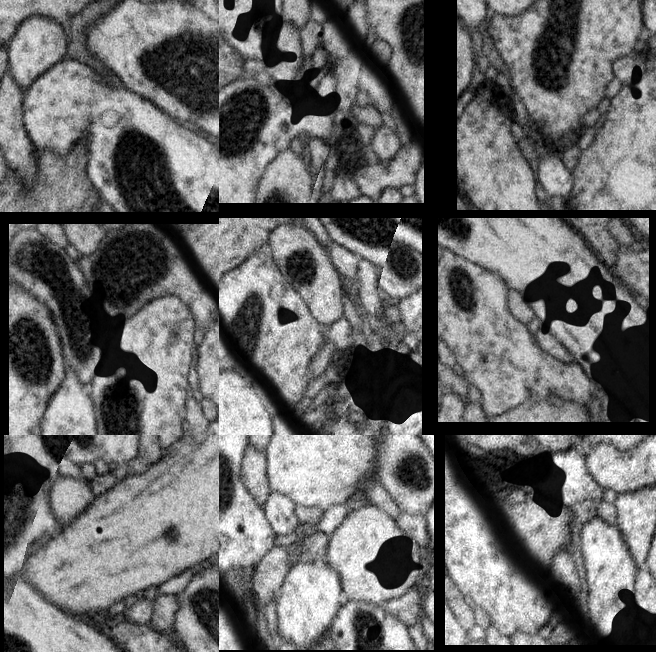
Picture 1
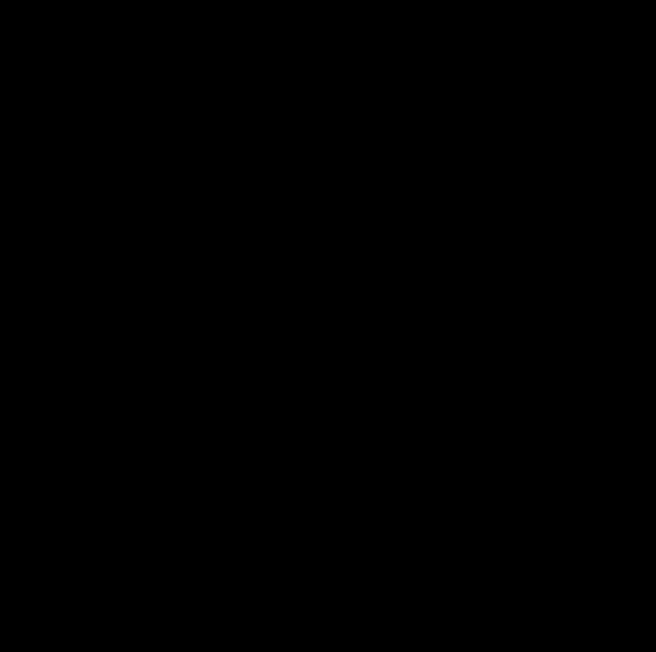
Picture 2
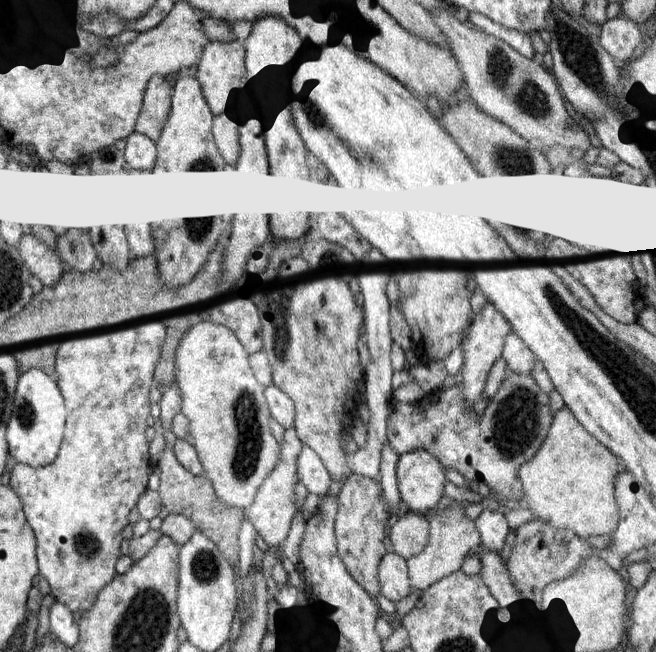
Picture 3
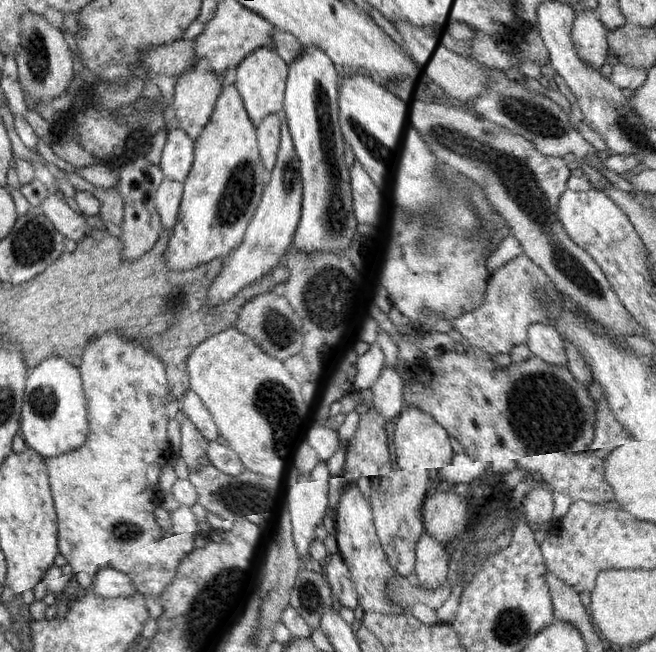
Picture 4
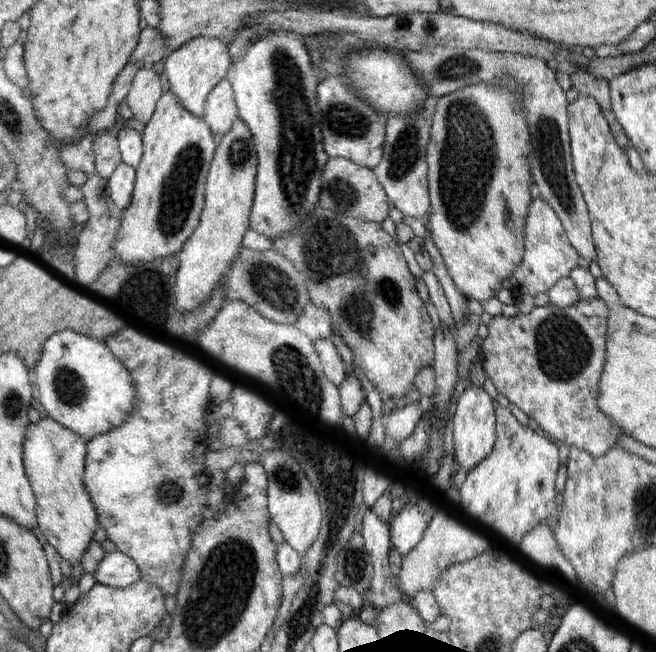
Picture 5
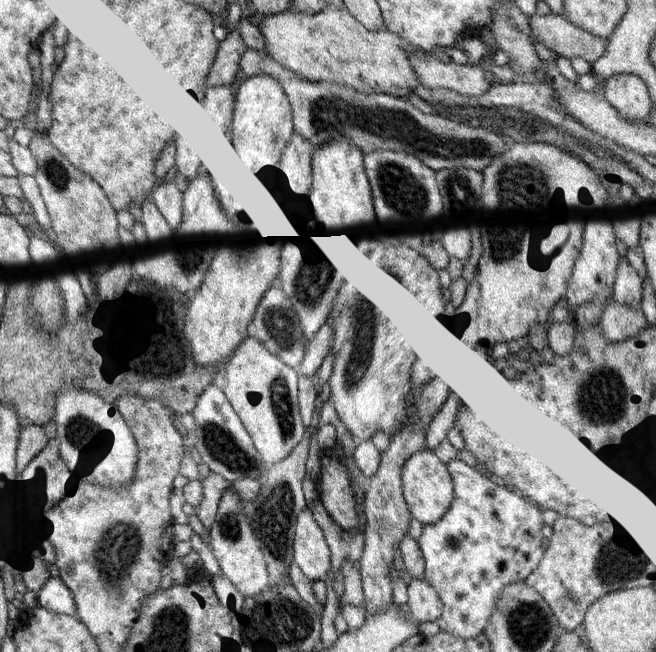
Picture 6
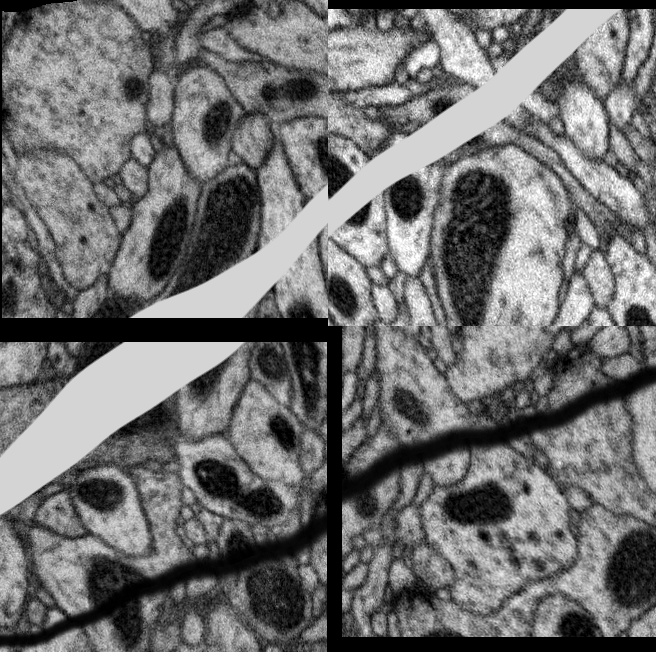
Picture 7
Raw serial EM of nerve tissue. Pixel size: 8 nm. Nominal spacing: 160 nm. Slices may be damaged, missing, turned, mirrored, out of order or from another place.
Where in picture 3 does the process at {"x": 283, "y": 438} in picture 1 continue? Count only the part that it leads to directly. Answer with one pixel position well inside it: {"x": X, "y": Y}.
{"x": 569, "y": 479}

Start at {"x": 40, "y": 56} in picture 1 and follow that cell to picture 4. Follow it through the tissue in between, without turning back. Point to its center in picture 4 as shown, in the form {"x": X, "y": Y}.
{"x": 311, "y": 99}

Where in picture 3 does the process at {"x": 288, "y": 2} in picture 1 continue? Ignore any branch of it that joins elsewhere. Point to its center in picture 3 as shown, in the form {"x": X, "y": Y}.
{"x": 272, "y": 514}

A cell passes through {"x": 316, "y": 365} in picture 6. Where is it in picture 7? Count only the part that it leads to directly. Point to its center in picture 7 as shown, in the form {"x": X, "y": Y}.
{"x": 352, "y": 347}

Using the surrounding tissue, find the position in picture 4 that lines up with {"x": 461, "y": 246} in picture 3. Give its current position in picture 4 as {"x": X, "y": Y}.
{"x": 447, "y": 203}

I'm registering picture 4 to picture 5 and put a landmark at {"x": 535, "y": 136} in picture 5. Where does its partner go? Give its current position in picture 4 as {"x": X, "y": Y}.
{"x": 534, "y": 205}

